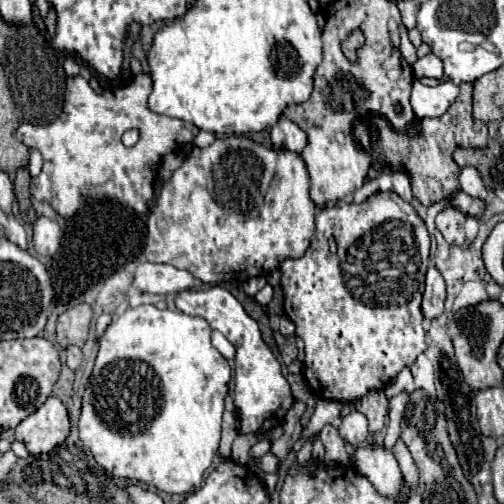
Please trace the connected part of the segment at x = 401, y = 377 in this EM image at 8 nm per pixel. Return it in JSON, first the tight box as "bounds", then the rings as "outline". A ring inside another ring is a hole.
{"bounds":[386,368,414,398],"outline":[[[404,368],[404,370],[386,386],[386,396],[388,396],[388,398],[394,398],[394,396],[400,394],[402,390],[406,390],[406,392],[412,392],[412,390],[414,390],[412,374],[410,374],[408,368]]]}

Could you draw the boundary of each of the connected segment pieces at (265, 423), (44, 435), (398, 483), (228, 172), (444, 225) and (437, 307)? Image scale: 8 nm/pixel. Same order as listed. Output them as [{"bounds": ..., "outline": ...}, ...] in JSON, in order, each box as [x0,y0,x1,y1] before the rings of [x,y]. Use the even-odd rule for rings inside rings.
[{"bounds":[176,285,294,434],"outline":[[[220,285],[202,290],[184,290],[176,294],[176,308],[190,316],[202,316],[210,328],[222,332],[236,348],[234,356],[234,406],[240,416],[242,434],[266,434],[284,422],[286,412],[294,404],[288,380],[282,376],[280,362],[262,340],[256,320],[252,320],[242,304]]]},{"bounds":[16,396,68,454],"outline":[[[50,396],[34,414],[18,424],[16,440],[24,442],[30,454],[44,454],[62,444],[68,432],[68,412],[60,398]]]},{"bounds":[352,444,404,500],"outline":[[[370,444],[366,448],[356,448],[352,462],[360,470],[360,474],[364,474],[372,482],[378,494],[400,500],[404,478],[394,454],[388,454],[378,444]]]},{"bounds":[144,136,316,284],"outline":[[[226,136],[226,138],[218,138],[214,144],[206,146],[206,148],[192,148],[190,156],[184,160],[184,164],[174,172],[174,176],[170,178],[170,182],[166,182],[154,202],[154,206],[148,212],[146,218],[146,228],[148,228],[148,250],[144,248],[144,256],[148,258],[148,262],[164,262],[182,270],[188,270],[194,278],[202,280],[204,284],[220,284],[220,282],[228,282],[232,278],[242,276],[242,280],[252,278],[252,276],[266,276],[268,272],[272,272],[274,268],[278,268],[278,264],[284,258],[300,258],[306,248],[310,246],[310,240],[314,236],[314,212],[316,206],[308,196],[310,190],[310,178],[304,166],[304,160],[300,158],[300,154],[290,152],[290,150],[272,150],[266,146],[256,144],[252,138],[248,136]]]},{"bounds":[436,208,466,246],"outline":[[[444,208],[436,216],[436,228],[442,232],[444,240],[454,246],[460,246],[466,242],[464,222],[466,222],[466,216],[454,208]]]},{"bounds":[422,266,446,318],"outline":[[[430,266],[426,274],[426,290],[422,298],[422,314],[424,318],[438,318],[444,312],[444,302],[446,302],[446,284],[442,274]]]}]

